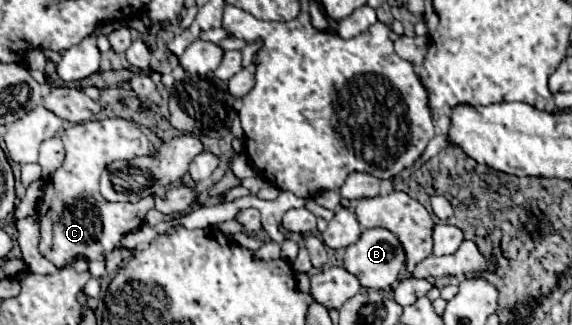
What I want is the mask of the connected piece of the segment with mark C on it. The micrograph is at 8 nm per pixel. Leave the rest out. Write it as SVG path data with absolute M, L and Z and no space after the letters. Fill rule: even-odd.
M104 118L74 124L62 130L66 146L66 158L62 166L52 174L44 186L44 202L38 212L40 222L40 254L56 266L64 266L76 260L76 254L84 254L88 260L106 258L128 232L134 232L150 208L154 208L156 194L150 194L138 202L108 202L98 192L98 180L104 168L114 160L132 160L138 156L152 156L152 144L142 128L132 120Z

